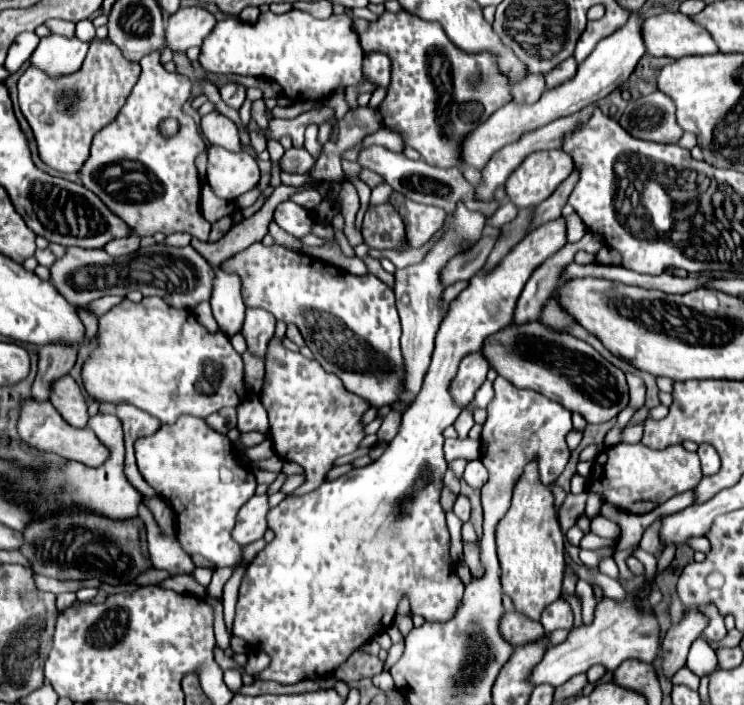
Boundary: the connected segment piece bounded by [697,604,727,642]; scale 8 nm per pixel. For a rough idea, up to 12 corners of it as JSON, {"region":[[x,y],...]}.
{"region":[[697,606],[709,624],[703,630],[713,642],[723,640],[727,634],[723,616],[709,606]]}

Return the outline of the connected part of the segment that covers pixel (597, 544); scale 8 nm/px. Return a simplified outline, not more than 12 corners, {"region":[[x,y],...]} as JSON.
{"region":[[585,534],[581,548],[599,550],[599,548],[617,544],[617,538],[601,538]]}

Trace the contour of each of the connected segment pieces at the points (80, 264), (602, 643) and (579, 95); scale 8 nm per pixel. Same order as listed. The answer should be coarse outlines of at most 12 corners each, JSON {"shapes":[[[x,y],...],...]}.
{"shapes":[[[191,246],[121,258],[67,248],[49,270],[73,306],[105,294],[193,310],[213,268]],[[631,596],[547,646],[527,680],[555,688],[601,664],[651,662],[659,624]],[[643,18],[597,44],[573,80],[509,102],[463,142],[481,170],[505,144],[609,96],[645,54]]]}

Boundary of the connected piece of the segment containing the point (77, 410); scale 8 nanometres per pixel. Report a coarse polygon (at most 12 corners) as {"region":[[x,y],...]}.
{"region":[[71,376],[53,384],[51,404],[73,428],[87,426],[85,394]]}

